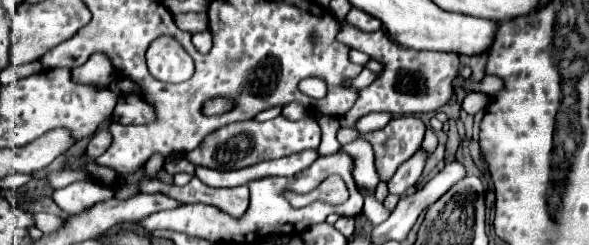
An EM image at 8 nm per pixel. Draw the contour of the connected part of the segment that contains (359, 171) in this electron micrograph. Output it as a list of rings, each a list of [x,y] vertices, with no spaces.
[[[356,140],[352,144],[342,146],[342,150],[354,162],[354,172],[352,174],[354,174],[356,184],[374,190],[376,184],[380,182],[380,178],[378,178],[378,174],[374,174],[374,152],[372,152],[372,146],[368,142]]]

